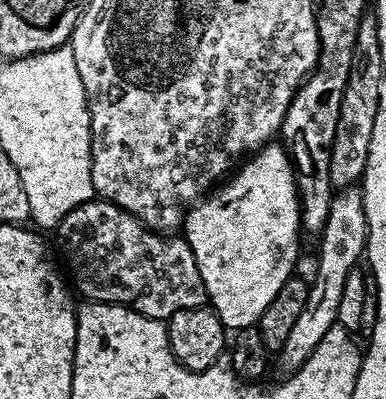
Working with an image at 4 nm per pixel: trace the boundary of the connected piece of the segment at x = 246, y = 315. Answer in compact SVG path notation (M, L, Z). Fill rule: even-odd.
M273 141L261 147L243 166L227 180L228 187L221 186L211 197L197 202L185 214L182 224L183 238L187 239L198 261L198 273L202 273L202 281L206 285L208 303L224 320L225 328L228 329L255 327L259 324L266 305L274 301L278 289L282 289L282 285L293 274L292 266L296 263L302 236L296 173L283 146Z

